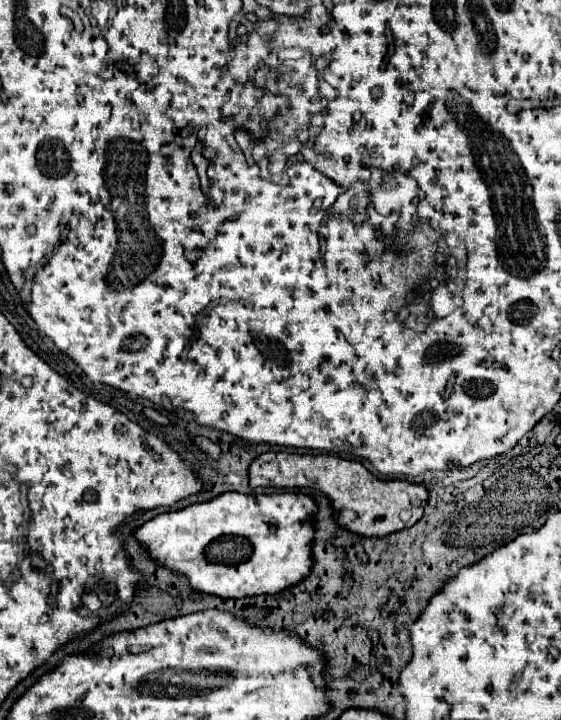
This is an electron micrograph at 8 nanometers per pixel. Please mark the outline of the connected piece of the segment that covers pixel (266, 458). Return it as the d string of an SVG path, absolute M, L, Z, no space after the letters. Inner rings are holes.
M263 453L249 467L249 485L257 487L277 487L277 489L301 489L315 487L325 493L335 509L351 509L357 513L351 521L349 531L365 537L385 537L389 533L407 529L423 517L423 509L429 499L425 485L415 485L405 479L381 481L373 477L361 463L333 457L333 455L299 455L299 453ZM419 497L423 501L421 509L411 507L411 499Z

